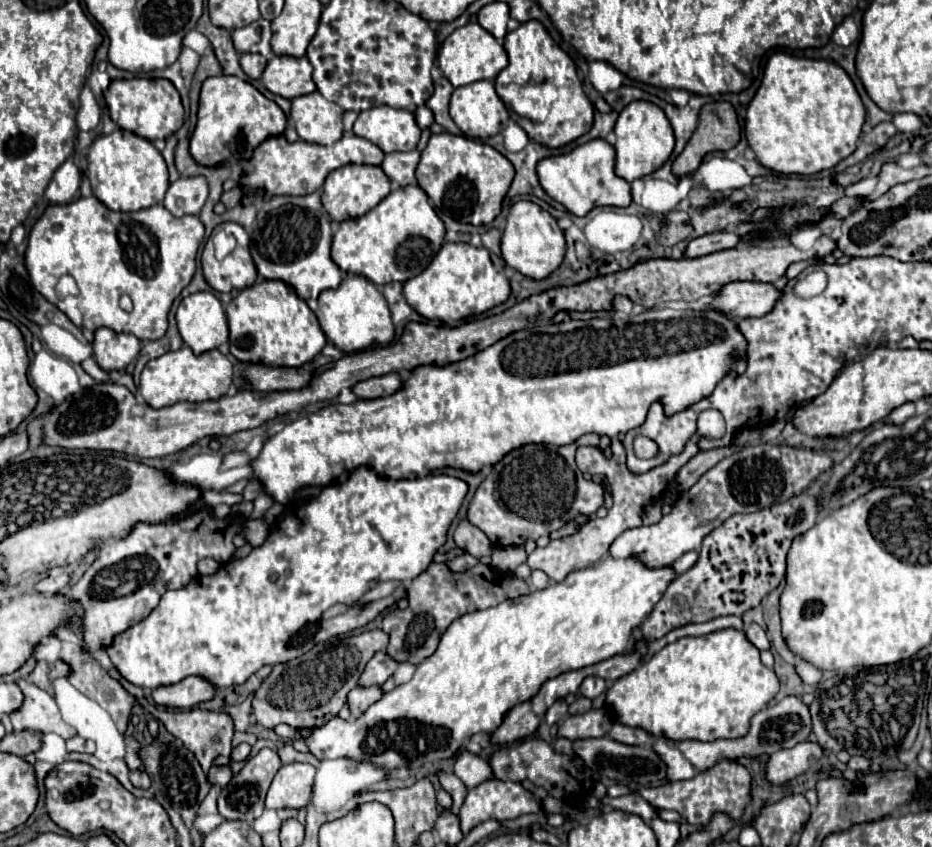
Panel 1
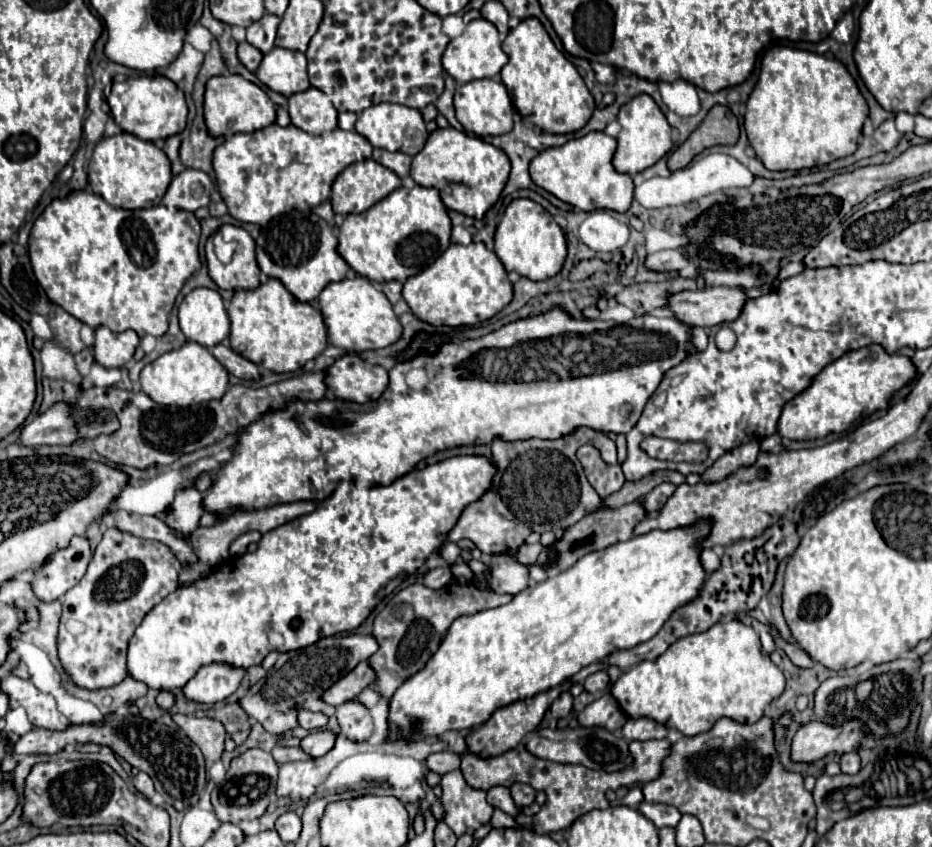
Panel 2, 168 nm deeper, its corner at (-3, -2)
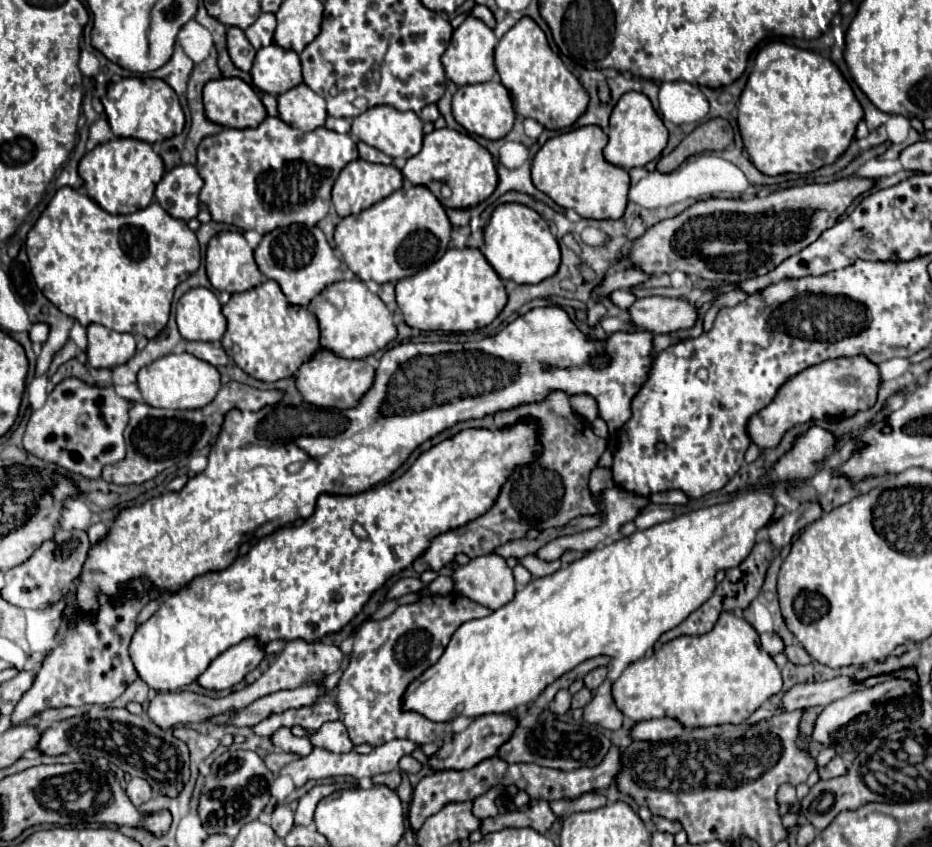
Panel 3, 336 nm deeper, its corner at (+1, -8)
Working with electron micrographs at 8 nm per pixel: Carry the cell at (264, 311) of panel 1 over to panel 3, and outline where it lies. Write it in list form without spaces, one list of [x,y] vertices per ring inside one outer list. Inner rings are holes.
[[[266,280],[246,292],[232,294],[222,312],[228,320],[222,348],[246,374],[256,380],[276,382],[294,376],[300,364],[308,362],[320,348],[320,330],[316,316],[302,306],[288,304],[286,296],[274,280]]]

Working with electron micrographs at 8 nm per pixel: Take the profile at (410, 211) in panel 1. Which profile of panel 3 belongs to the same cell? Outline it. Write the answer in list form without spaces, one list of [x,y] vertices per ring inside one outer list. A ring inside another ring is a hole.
[[[412,186],[408,190],[396,190],[388,198],[376,202],[374,206],[370,206],[368,210],[360,212],[356,216],[342,218],[340,224],[336,226],[334,242],[336,242],[336,250],[340,252],[346,266],[356,276],[360,276],[364,282],[374,280],[378,284],[386,284],[386,282],[396,284],[398,280],[414,276],[416,272],[424,270],[434,260],[440,260],[442,254],[448,250],[450,230],[452,230],[450,220],[446,216],[444,206],[438,202],[438,198],[424,186]]]

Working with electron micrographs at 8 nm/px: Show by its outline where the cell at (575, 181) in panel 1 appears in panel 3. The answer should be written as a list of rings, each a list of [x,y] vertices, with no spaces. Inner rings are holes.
[[[584,126],[550,138],[534,158],[532,182],[558,206],[576,210],[582,218],[620,220],[628,204],[630,178],[624,168],[608,164],[602,156],[608,136],[598,126]]]

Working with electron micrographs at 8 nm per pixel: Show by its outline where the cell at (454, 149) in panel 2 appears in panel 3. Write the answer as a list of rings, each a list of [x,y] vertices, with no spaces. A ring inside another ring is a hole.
[[[442,128],[426,134],[422,150],[416,156],[408,158],[406,166],[402,168],[402,176],[414,186],[430,188],[440,198],[444,208],[454,208],[454,210],[466,210],[478,206],[496,190],[498,184],[496,164],[492,160],[492,154],[468,134],[450,128]],[[444,184],[450,188],[448,198],[442,198],[440,194]]]

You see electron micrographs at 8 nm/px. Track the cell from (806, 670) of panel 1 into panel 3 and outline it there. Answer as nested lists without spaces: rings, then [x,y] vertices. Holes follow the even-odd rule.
[[[800,644],[786,646],[786,648],[784,648],[784,654],[786,654],[786,658],[788,658],[792,664],[810,664],[810,662],[812,662],[812,658],[808,656],[808,652],[806,652]]]

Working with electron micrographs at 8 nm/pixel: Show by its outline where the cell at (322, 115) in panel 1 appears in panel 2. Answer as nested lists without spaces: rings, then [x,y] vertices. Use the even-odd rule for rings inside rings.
[[[316,88],[288,96],[288,112],[292,124],[312,136],[328,134],[338,126],[338,112],[334,104]]]

